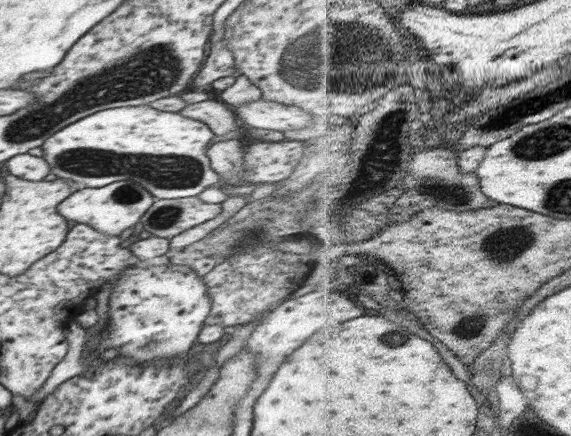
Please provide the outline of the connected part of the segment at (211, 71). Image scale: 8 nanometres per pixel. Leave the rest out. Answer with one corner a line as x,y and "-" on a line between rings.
219,41
215,45
211,44
210,50
209,56
202,64
203,69
200,69
197,77
193,79
193,89
197,91
208,91
213,81
231,75
234,70
233,55
223,41

